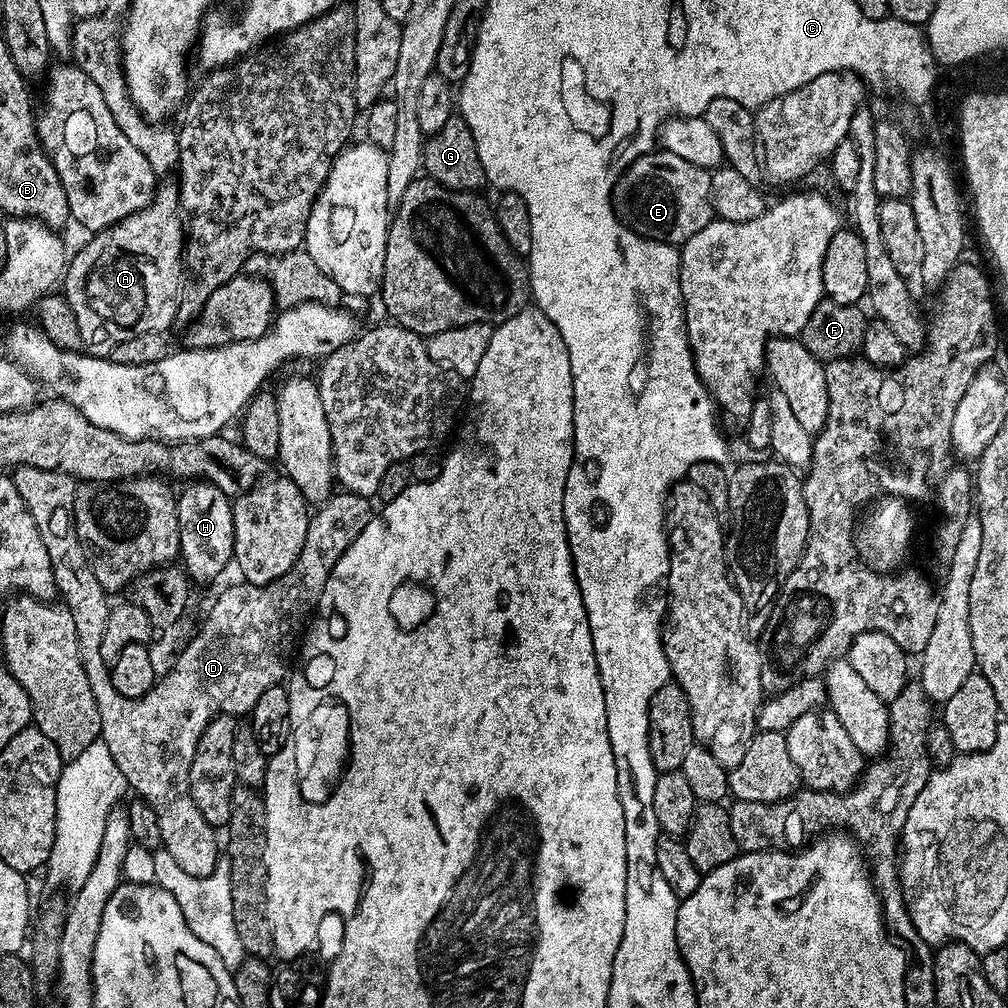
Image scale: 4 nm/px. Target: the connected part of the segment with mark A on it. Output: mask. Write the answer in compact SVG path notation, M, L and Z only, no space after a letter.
M161 183L157 187L152 201L142 210L138 210L134 214L130 214L126 218L122 218L117 224L111 224L108 228L103 228L101 232L89 235L88 241L81 246L76 252L76 257L69 259L66 264L66 271L62 277L62 294L70 302L70 310L74 310L74 314L78 318L78 330L82 334L82 342L84 343L83 351L90 356L107 357L113 350L114 346L118 346L122 342L130 342L130 338L134 338L138 334L146 334L147 332L167 333L171 324L177 323L176 308L180 305L180 289L182 287L182 261L184 258L184 250L186 247L186 224L183 219L176 217L178 213L178 188L175 183Z

